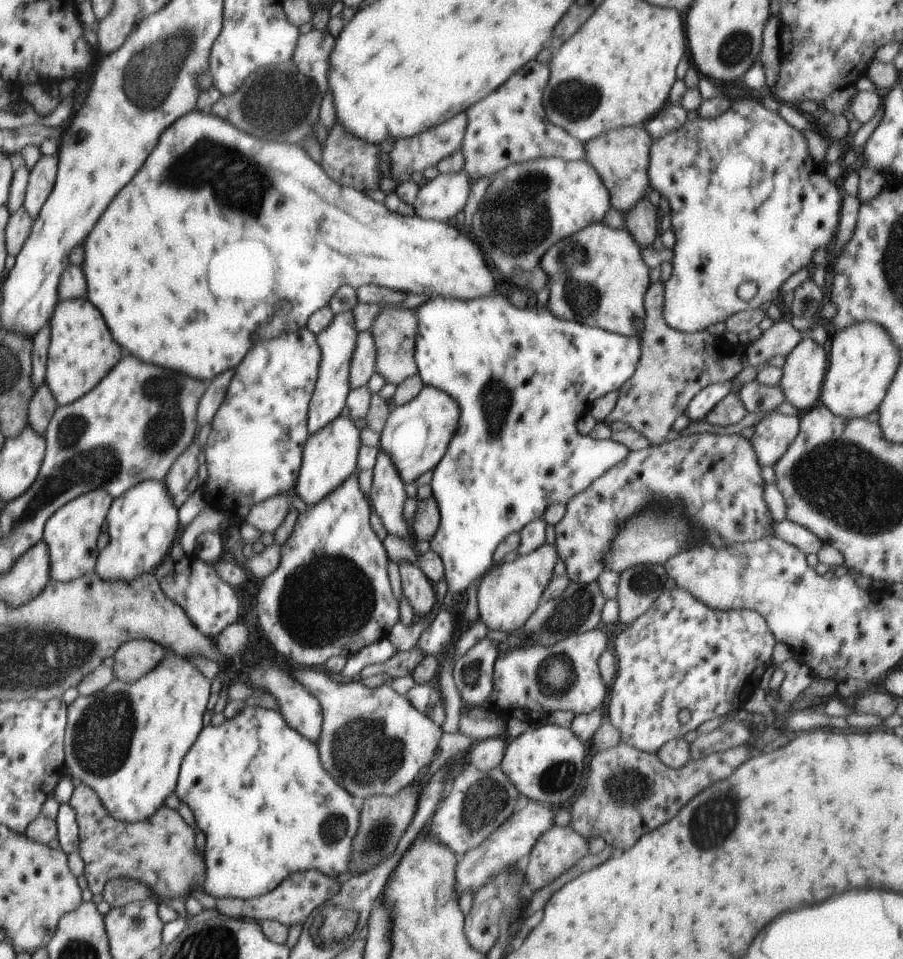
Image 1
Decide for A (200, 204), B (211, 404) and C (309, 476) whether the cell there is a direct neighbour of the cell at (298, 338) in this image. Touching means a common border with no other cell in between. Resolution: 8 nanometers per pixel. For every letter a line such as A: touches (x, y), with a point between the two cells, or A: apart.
A: touches (251, 348)
B: touches (225, 395)
C: touches (301, 460)

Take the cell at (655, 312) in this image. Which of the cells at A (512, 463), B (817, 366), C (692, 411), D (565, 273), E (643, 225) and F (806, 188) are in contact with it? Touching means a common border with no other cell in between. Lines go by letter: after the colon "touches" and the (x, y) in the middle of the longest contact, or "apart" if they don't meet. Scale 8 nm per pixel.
A: touches (637, 363)
B: touches (793, 347)
C: touches (700, 390)
D: touches (644, 311)
E: apart
F: touches (668, 323)

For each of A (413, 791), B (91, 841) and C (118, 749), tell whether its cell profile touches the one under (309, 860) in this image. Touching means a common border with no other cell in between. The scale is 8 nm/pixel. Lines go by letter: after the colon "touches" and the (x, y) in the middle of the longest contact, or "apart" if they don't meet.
A: touches (353, 835)
B: touches (205, 871)
C: touches (185, 755)

